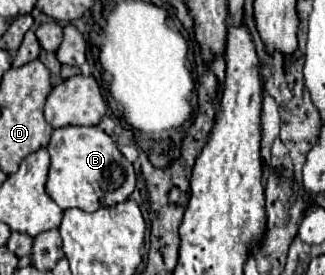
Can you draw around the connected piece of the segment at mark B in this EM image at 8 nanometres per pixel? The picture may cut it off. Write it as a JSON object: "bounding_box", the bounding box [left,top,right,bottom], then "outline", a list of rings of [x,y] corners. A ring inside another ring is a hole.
{"bounding_box":[46,125,136,211],"outline":[[[66,125],[54,129],[48,143],[48,153],[52,163],[46,193],[62,209],[78,207],[82,211],[96,211],[100,207],[110,207],[126,201],[134,191],[136,173],[132,163],[118,151],[114,139],[110,139],[110,135],[106,135],[98,125]]]}

